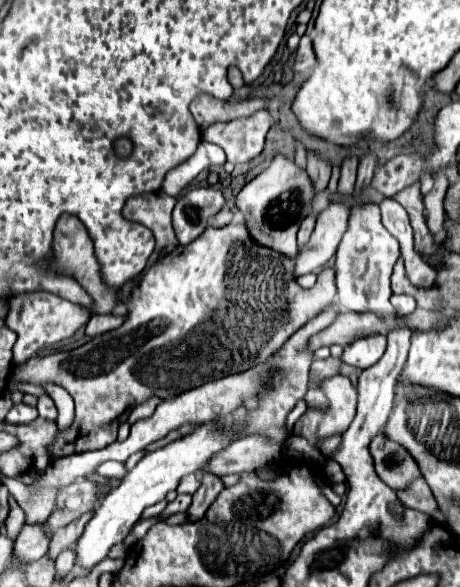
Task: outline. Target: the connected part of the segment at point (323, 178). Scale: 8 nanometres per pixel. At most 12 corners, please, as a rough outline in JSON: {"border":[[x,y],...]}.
{"border":[[307,156],[307,174],[315,194],[327,188],[331,166]]}

